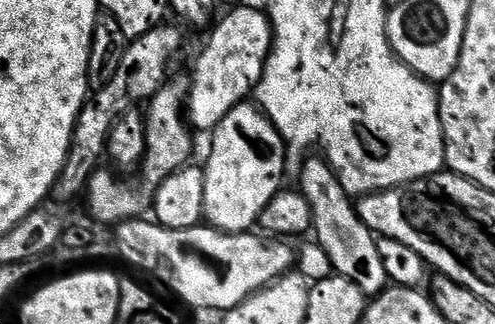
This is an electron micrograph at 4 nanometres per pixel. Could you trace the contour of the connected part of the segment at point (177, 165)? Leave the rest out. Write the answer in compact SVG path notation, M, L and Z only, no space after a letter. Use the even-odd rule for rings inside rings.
M171 77L148 103L145 111L146 129L146 154L143 156L140 167L142 182L146 187L142 194L133 190L122 177L113 169L99 168L92 176L92 180L86 186L84 203L90 209L90 214L98 222L111 222L117 224L128 222L131 218L140 218L147 213L148 200L153 199L154 191L168 176L172 176L177 170L182 170L191 161L194 154L194 138L192 127L188 121L186 112L186 100L190 97L190 84L185 77ZM150 109L150 111L149 111ZM146 197L146 198L145 198ZM146 210L146 211L145 211Z

